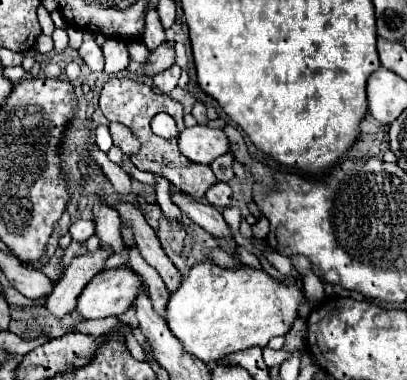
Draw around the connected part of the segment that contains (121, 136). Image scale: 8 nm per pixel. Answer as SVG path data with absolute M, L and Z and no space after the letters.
M117 122L109 124L109 132L113 138L113 144L119 146L127 156L135 154L139 150L139 140L135 140L135 136L123 124L117 124Z

